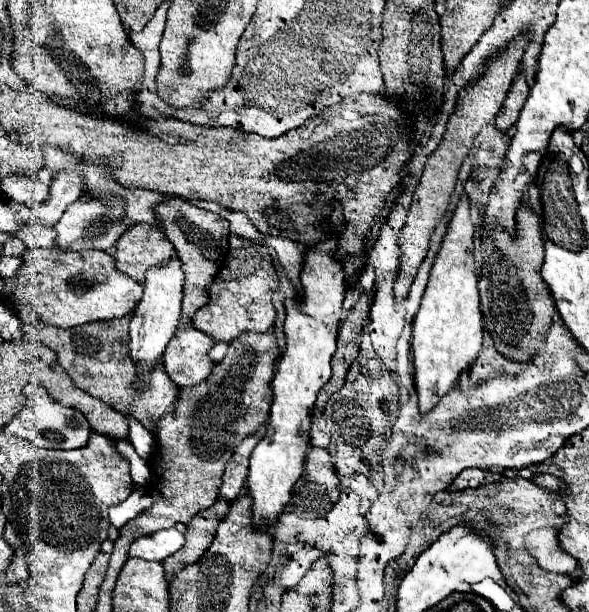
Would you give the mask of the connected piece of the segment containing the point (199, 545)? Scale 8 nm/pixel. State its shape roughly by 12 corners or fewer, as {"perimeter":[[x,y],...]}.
{"perimeter":[[216,500],[188,522],[186,544],[162,564],[168,582],[212,544],[230,502]]}

